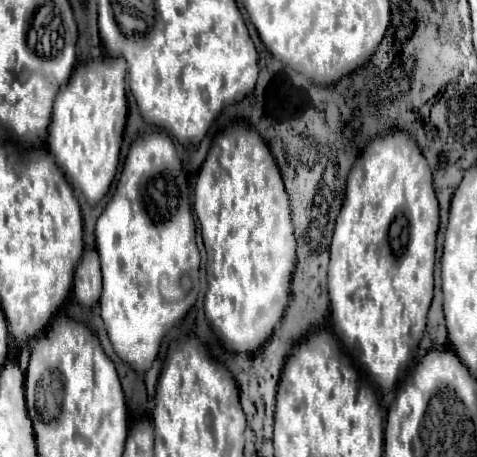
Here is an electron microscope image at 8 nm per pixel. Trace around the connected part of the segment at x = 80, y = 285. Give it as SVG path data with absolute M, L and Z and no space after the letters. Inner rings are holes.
M86 248L74 274L74 296L82 306L90 308L98 302L101 292L102 274L98 252Z

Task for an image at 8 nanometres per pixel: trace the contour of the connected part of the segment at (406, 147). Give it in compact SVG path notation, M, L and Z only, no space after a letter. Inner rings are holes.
M406 132L378 134L354 162L346 198L336 218L336 228L330 244L328 294L332 324L352 354L356 364L366 370L374 384L388 392L408 368L418 342L426 328L426 314L434 298L434 264L436 264L436 232L440 224L434 180L422 150Z

